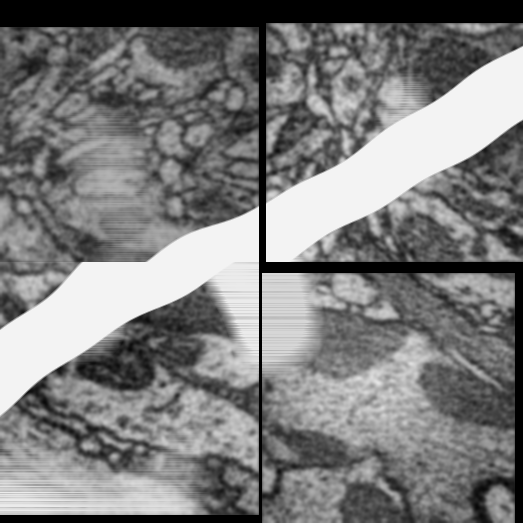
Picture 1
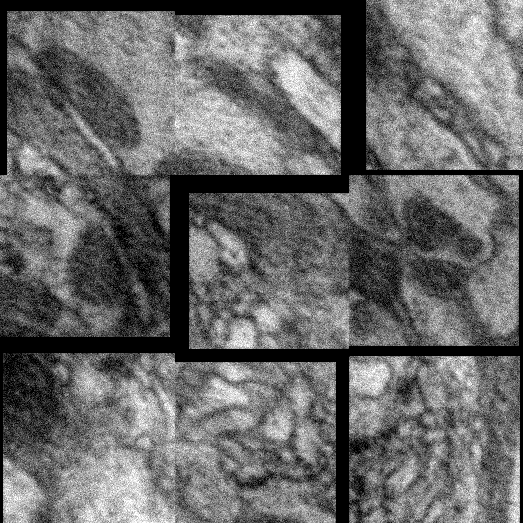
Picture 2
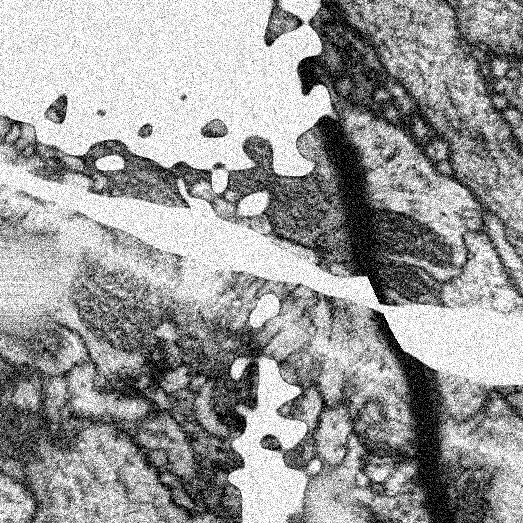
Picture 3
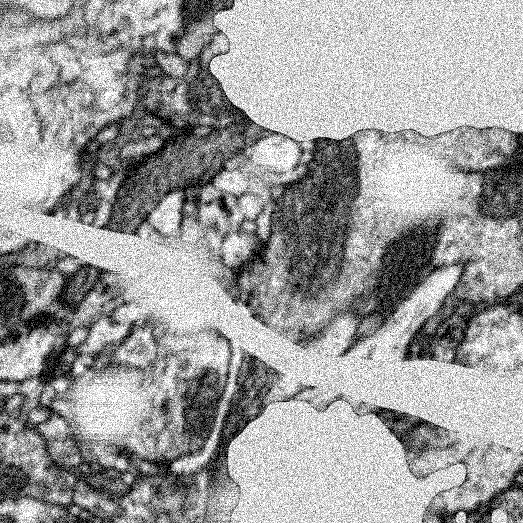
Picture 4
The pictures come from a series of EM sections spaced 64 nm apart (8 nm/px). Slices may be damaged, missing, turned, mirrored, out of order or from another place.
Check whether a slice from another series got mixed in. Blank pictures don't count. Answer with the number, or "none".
none

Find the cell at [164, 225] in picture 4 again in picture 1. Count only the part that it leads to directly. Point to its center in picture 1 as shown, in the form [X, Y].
[253, 143]

